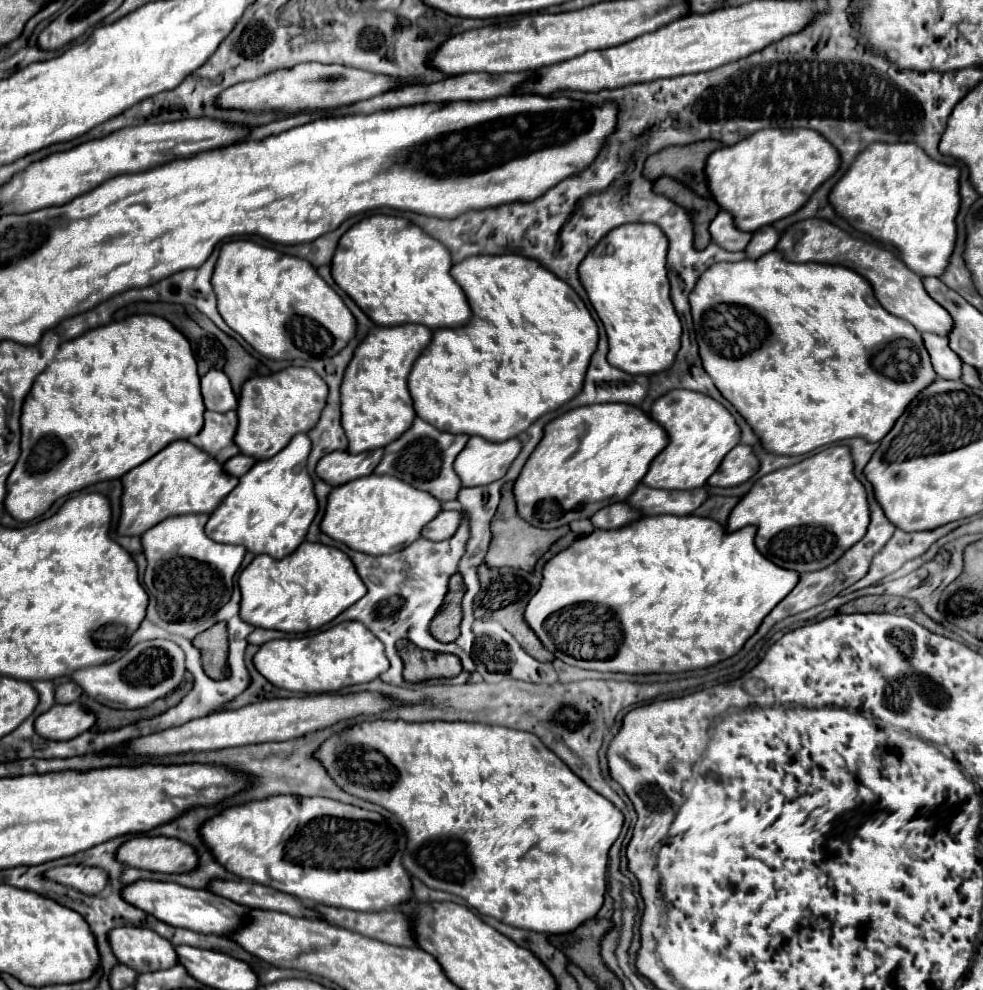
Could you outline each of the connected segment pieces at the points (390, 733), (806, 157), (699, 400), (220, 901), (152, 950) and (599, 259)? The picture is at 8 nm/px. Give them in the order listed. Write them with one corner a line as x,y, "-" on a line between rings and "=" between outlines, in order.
373,720
361,722
345,728
343,734
335,734
327,738
319,750
315,752
315,760
327,770
329,778
347,794
363,798
367,802
379,804
389,810
395,820
403,826
407,836
407,846
403,852
403,866
405,870
419,878
433,890
451,892
461,896
471,908
479,914
493,916
505,924
545,932
545,934
563,934
571,932
585,920
593,918
603,904
605,896
605,870
607,870
607,852
611,844
617,840
623,814
603,796
597,796
581,778
577,778
569,766
561,758
557,758
545,744
531,732
511,730
503,726
489,726
489,724
471,724
471,722
405,722
405,720
=
759,130
731,146
717,148
705,160
707,186
717,206
733,216
743,232
759,230
799,210
819,184
835,174
837,152
813,130
=
671,390
669,394
657,398
657,402
653,402
651,408
651,418
655,422
659,422
659,426
667,432
669,436
669,444
661,450
661,454
657,454
657,458
653,458
645,478
641,480
645,486
653,486
659,490
693,490
693,488
701,488
705,486
707,478
717,470
717,466
721,464
723,456
739,444
739,426
735,422
735,418
727,412
725,406
721,406
717,400
709,398
707,394
693,394
691,390
=
137,880
133,884
127,884
121,890
121,898
131,906
143,910
145,914
153,914
157,920
169,926
179,926
193,932
217,934
217,936
227,936
233,930
237,930
243,922
243,912
249,910
243,908
241,904
229,902
227,898
211,894
209,890
185,888
175,882
159,882
159,880
=
113,928
109,932
109,946
121,964
139,974
177,964
173,944
149,928
=
623,224
611,230
579,264
579,280
609,336
609,362
629,374
659,374
675,362
681,322
669,296
665,234
655,224

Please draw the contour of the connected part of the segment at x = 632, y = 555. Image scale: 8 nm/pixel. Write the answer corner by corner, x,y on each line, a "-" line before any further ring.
663,514
653,518
641,518
617,530
593,530
591,534
577,538
567,550
555,554
543,568
541,588
527,604
525,622
537,634
543,648
553,652
555,658
563,660
569,666
577,666
583,670
625,672
625,674
677,674
677,672
709,668
721,660
735,656
743,648
743,644
757,632
763,618
797,586
797,582
799,576
793,574
793,570
781,570
779,566
773,566
763,554
759,554
759,550
755,550
753,526
729,534
715,520
709,518

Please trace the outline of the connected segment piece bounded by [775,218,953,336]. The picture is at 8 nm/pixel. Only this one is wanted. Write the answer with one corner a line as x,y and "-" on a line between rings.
807,218
787,226
781,232
775,250
781,252
787,262
821,262
821,264
841,264
845,268
851,268
873,286
877,300
887,312
911,322
919,332
947,336
949,330
953,328
953,318
949,318
949,312
925,292
919,274
911,272
899,258
893,256
893,252
879,248
871,242
851,238
847,236
847,232
843,232
841,228
837,228
827,220

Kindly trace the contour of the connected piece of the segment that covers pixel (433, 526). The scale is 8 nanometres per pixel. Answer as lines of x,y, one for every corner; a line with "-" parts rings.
439,512
429,524
425,524
425,528
421,530
421,536
427,540
451,538
459,526
459,520
461,520
459,512

